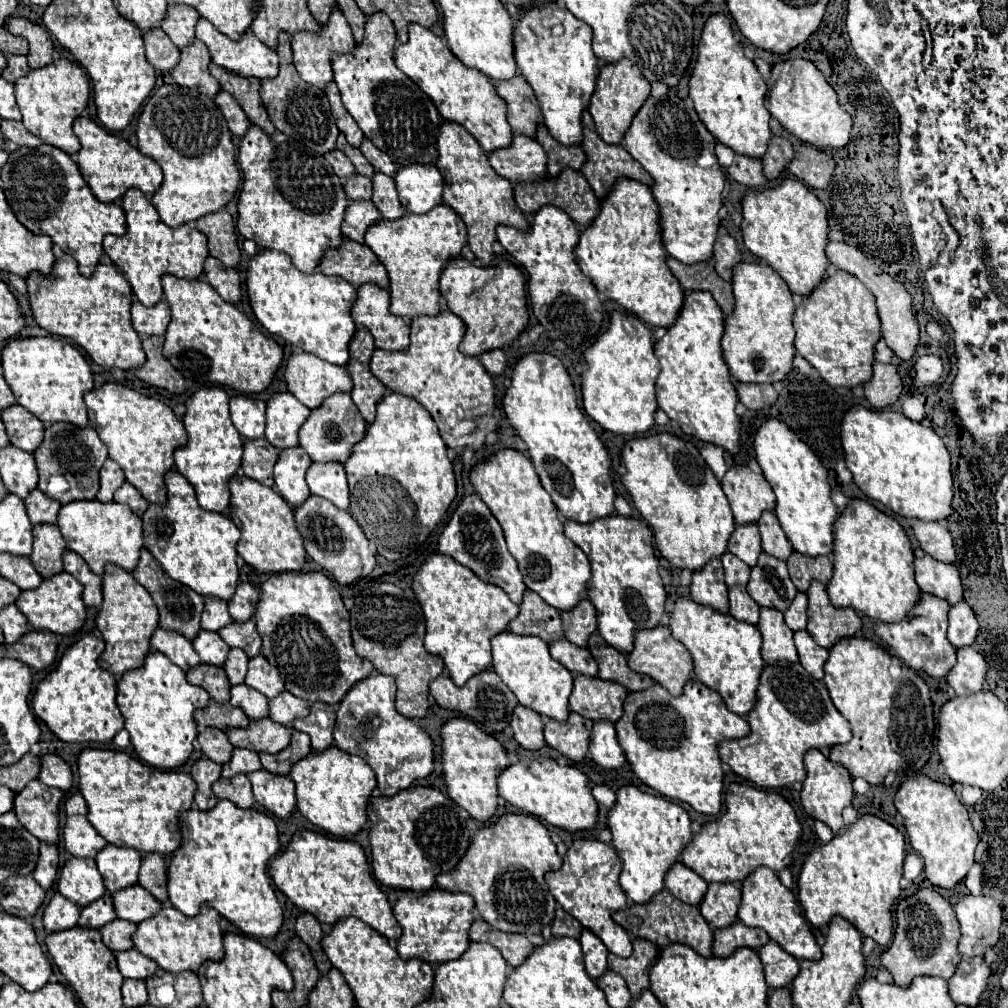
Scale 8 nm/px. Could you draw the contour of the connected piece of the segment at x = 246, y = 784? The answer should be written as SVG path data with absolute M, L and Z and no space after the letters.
M235 776L235 780L221 778L213 784L213 792L221 800L231 800L239 808L253 808L253 792L251 792L251 782L247 776Z

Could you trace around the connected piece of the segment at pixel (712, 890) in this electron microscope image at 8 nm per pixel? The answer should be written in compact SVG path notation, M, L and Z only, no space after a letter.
M709 884L709 890L699 906L703 918L713 928L727 928L737 920L741 890L733 884Z

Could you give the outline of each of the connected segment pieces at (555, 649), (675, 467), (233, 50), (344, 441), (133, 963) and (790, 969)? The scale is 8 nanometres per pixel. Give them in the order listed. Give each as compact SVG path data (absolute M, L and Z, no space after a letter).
M559 640L555 644L549 644L551 656L561 662L569 672L573 674L585 674L585 676L597 676L597 662L591 656L587 648L577 648L569 640Z
M655 434L647 438L635 438L627 442L623 448L623 464L627 468L627 474L623 476L623 486L629 490L641 518L651 526L655 544L661 556L671 562L671 566L697 572L709 560L719 558L723 556L723 552L727 552L727 540L731 538L731 532L735 530L731 506L729 506L727 496L721 490L719 480L713 476L711 468L705 464L699 450L691 442L685 442L673 434Z
M199 20L199 28L197 28L197 38L209 48L211 58L217 66L225 68L227 72L241 76L241 78L273 78L279 72L279 56L275 50L267 48L261 40L257 40L251 32L243 34L243 40L231 40L227 36L223 36L217 28L213 28L207 20Z
M335 394L329 396L321 408L311 412L307 424L303 424L299 432L301 448L311 456L313 462L341 462L345 464L347 458L353 454L353 446L361 442L365 436L365 420L359 416L351 394Z
M127 950L127 952L117 952L115 954L117 958L117 964L119 964L119 972L125 976L125 978L133 978L133 980L147 980L151 976L155 976L157 972L157 964L143 956L139 950Z
M769 942L759 948L757 954L765 966L765 980L771 990L791 986L791 982L799 974L799 962L791 954L787 954L775 942Z

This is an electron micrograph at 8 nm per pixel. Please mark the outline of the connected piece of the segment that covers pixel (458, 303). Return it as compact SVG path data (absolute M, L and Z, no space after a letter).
M465 258L449 262L441 276L441 296L447 308L467 326L467 336L461 342L461 350L467 356L481 356L483 352L511 346L529 324L525 274L507 260L489 268L477 268Z

